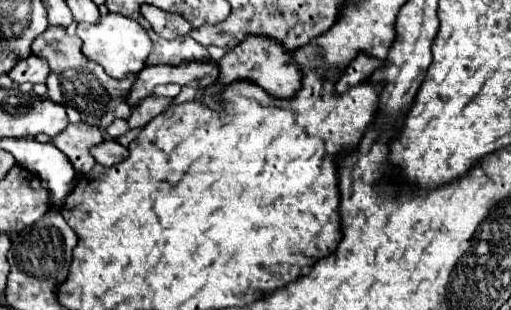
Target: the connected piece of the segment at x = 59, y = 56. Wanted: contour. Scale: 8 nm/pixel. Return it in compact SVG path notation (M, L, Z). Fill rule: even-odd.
M47 27L31 45L33 55L47 59L51 73L47 79L49 99L71 105L81 113L81 119L89 125L95 125L99 129L107 129L109 123L115 119L129 119L129 113L135 109L127 103L129 89L133 87L135 75L127 79L113 79L109 77L101 65L89 61L81 53L81 39L77 35L67 35L63 27Z

